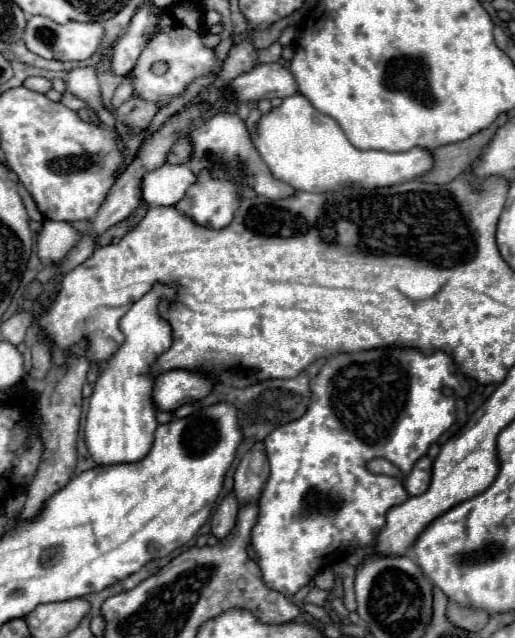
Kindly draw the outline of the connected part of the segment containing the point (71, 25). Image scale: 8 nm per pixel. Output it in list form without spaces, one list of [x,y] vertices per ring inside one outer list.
[[[29,17],[27,27],[23,33],[23,41],[27,49],[43,59],[59,59],[59,61],[83,61],[95,55],[101,47],[105,35],[105,23],[79,23],[69,21],[65,25],[59,25],[51,21],[49,17]]]

